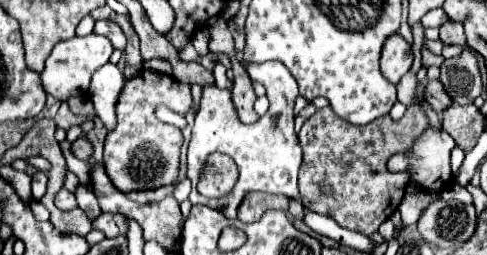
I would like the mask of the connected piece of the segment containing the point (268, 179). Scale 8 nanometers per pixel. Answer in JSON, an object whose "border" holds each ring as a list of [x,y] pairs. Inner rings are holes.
{"border":[[[280,62],[246,64],[246,69],[253,82],[259,82],[265,87],[266,96],[270,98],[268,112],[254,124],[244,124],[237,116],[230,92],[214,88],[214,84],[206,84],[202,88],[198,120],[192,128],[192,138],[188,146],[188,178],[192,180],[192,192],[190,192],[192,204],[206,204],[222,212],[226,218],[236,218],[242,198],[250,192],[268,192],[298,198],[298,168],[302,164],[302,150],[298,144],[298,136],[294,132],[294,102],[298,98],[296,80],[288,72],[288,68],[284,68],[284,64]],[[212,152],[228,154],[240,170],[240,178],[234,190],[220,200],[204,198],[196,190],[196,184]]]}

